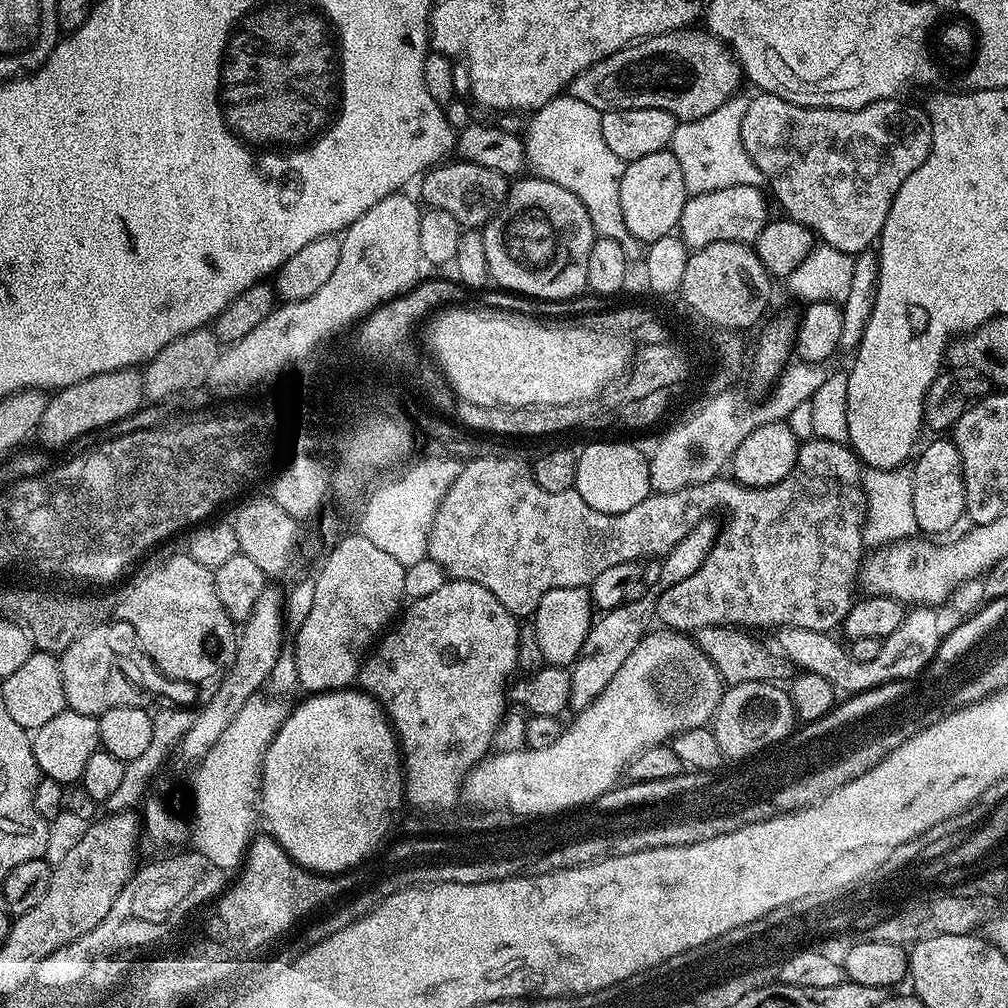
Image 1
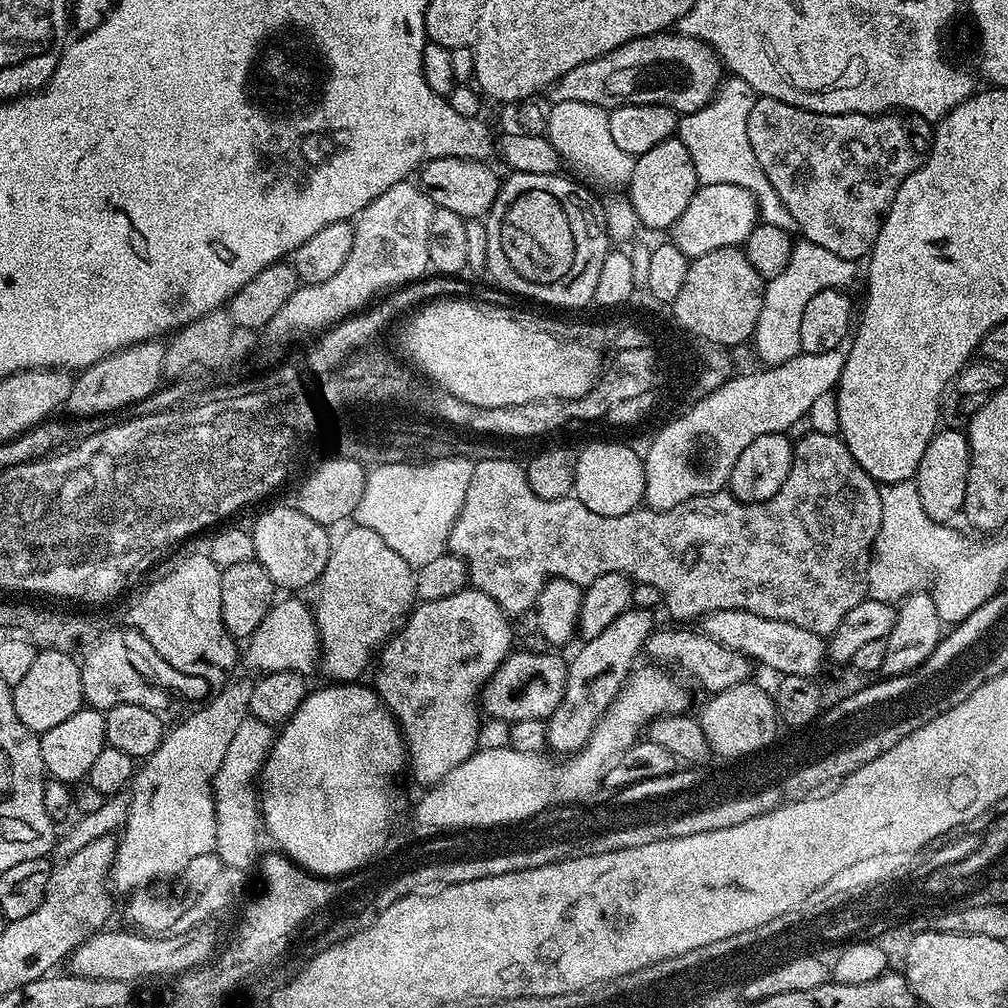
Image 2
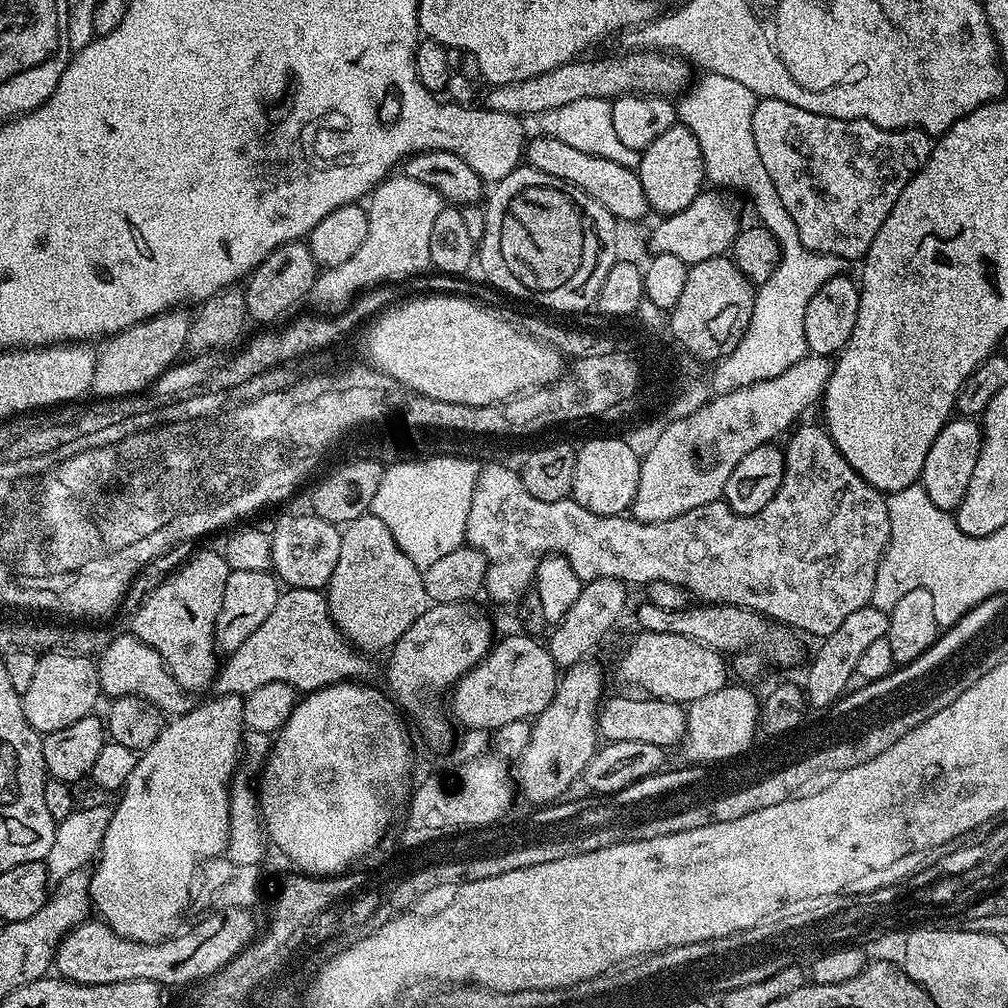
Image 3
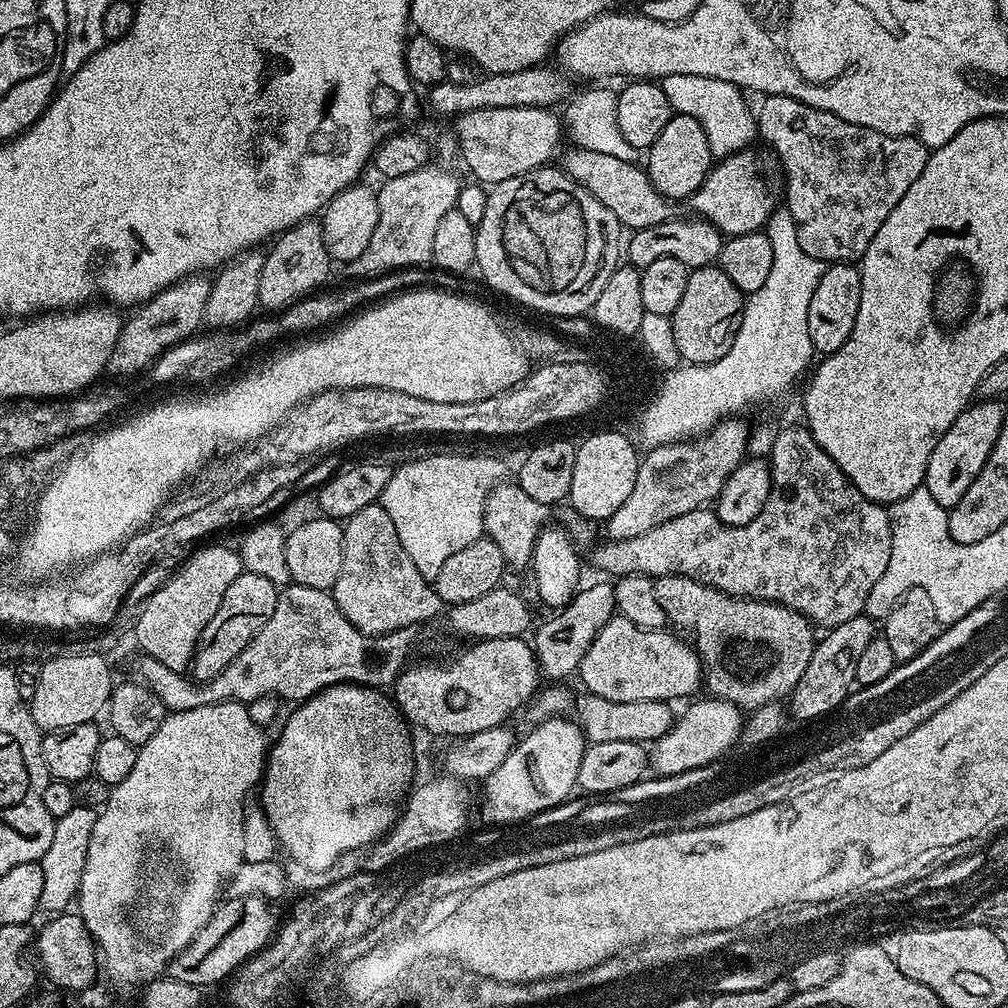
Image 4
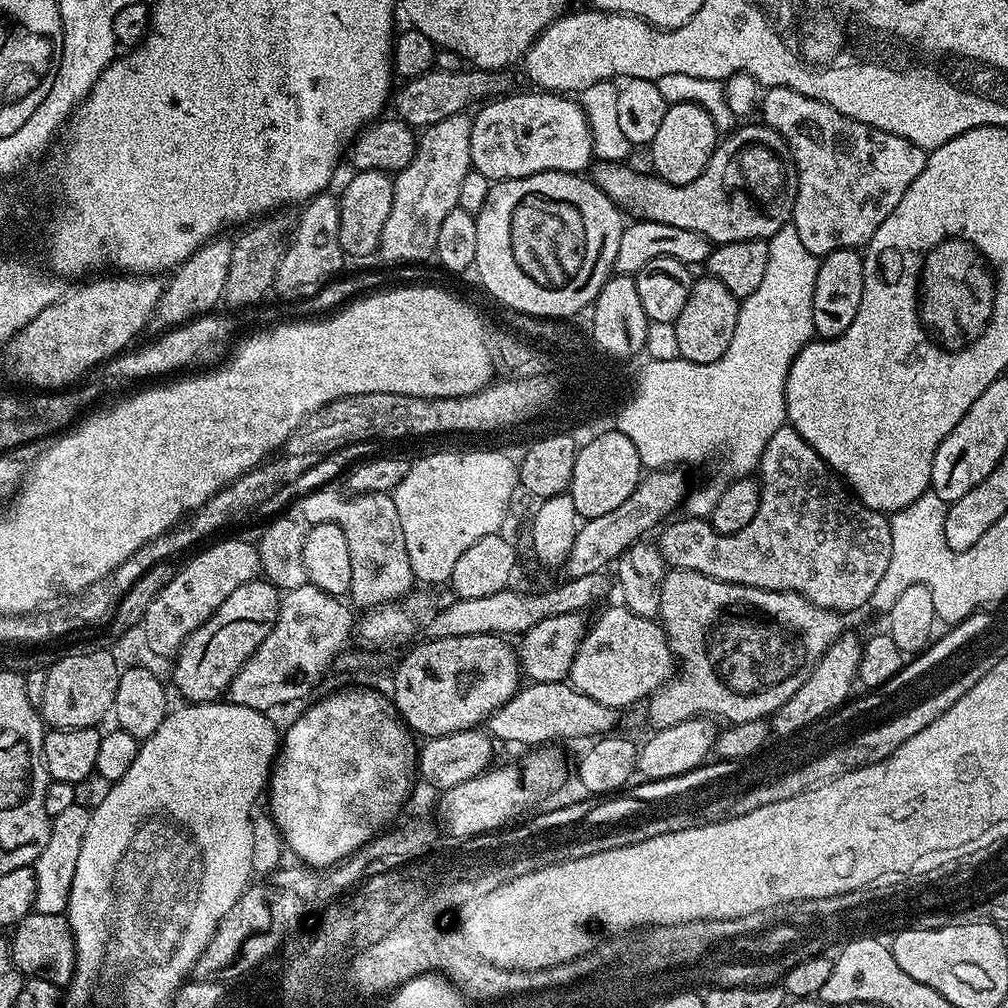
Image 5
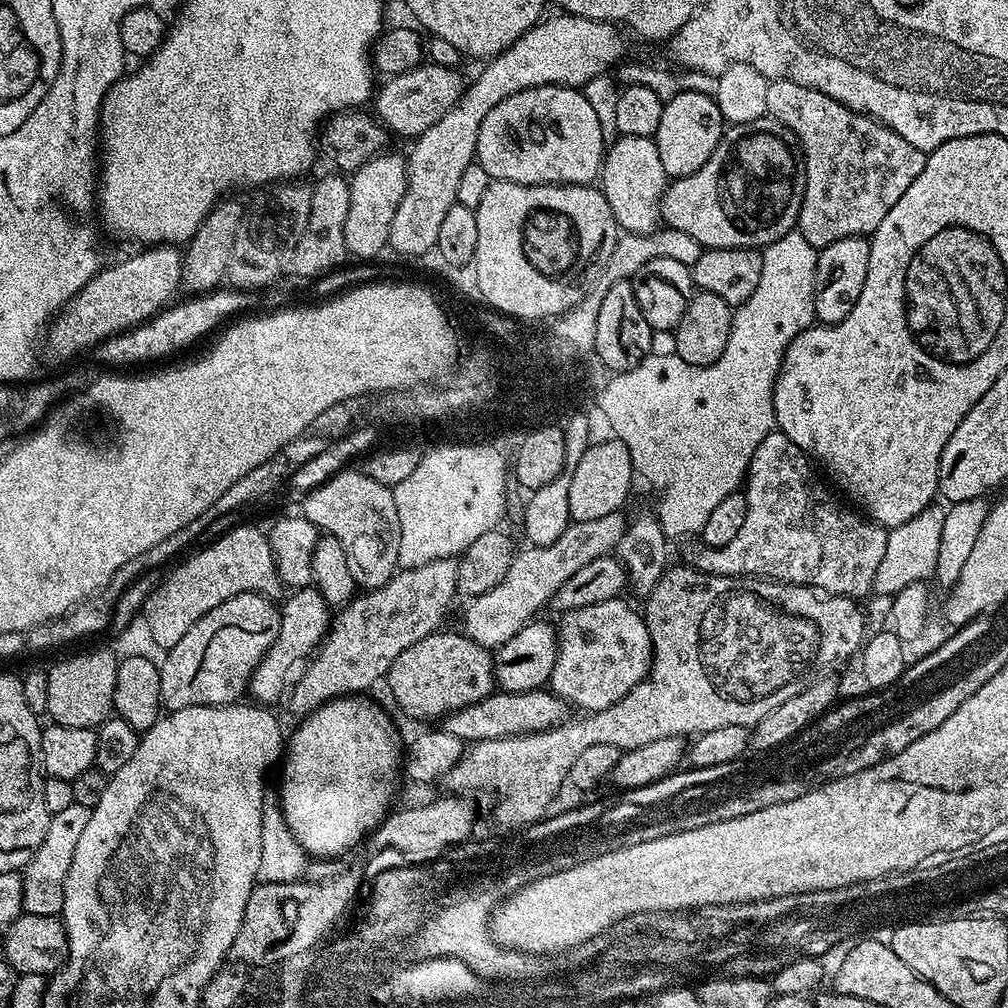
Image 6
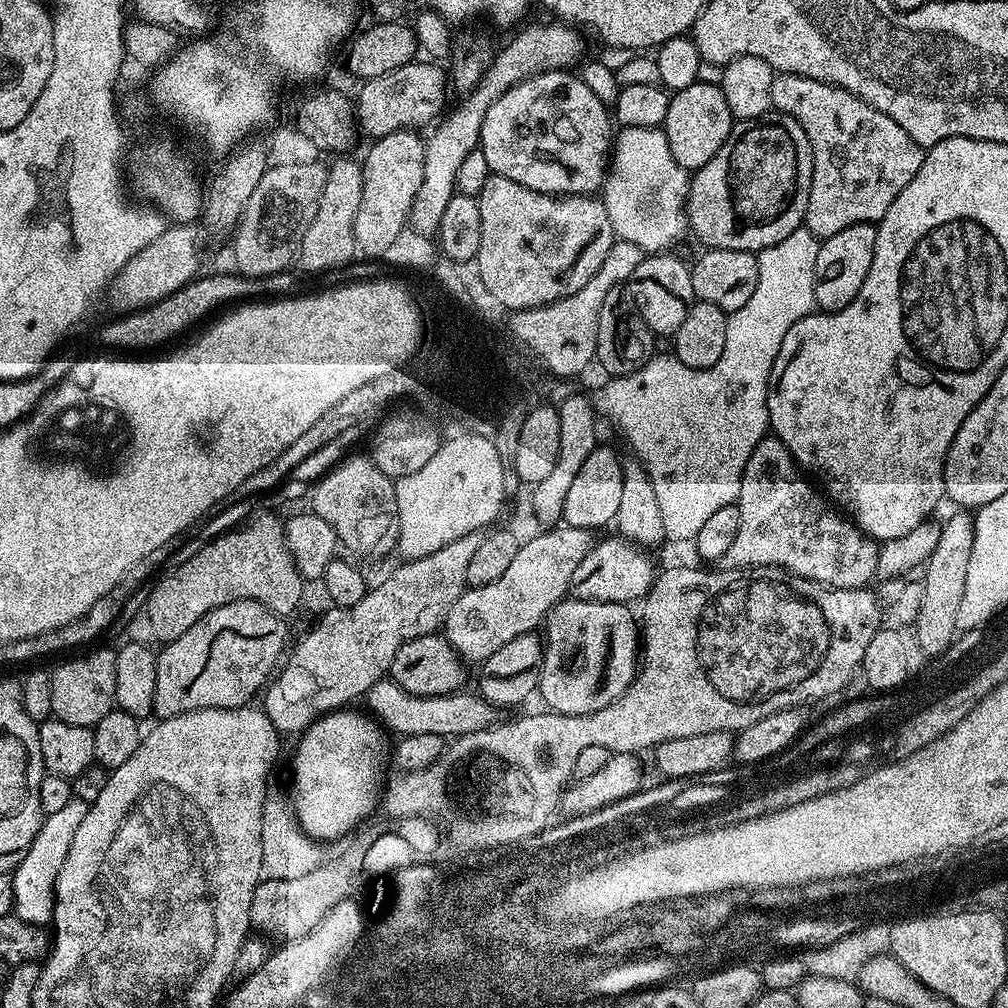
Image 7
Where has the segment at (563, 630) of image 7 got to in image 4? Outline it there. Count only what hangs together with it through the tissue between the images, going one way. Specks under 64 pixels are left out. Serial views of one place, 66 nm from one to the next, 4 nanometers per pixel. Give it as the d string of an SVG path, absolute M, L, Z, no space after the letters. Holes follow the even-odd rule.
M617 614L610 622L606 622L606 626L602 626L602 630L598 630L594 642L590 642L590 650L586 650L586 658L582 658L578 669L578 680L588 687L585 689L591 695L601 696L610 702L677 702L683 696L695 697L699 693L696 691L702 688L702 665L695 647L687 639L684 640L671 636L668 630L639 628L634 622Z

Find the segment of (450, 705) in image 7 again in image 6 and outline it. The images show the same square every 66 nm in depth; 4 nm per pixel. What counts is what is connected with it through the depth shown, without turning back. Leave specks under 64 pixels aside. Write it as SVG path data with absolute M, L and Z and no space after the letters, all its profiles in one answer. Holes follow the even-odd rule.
M503 690L493 691L491 695L482 698L478 702L466 705L443 717L443 731L454 734L462 741L475 742L478 740L493 740L503 736L524 736L527 732L544 732L555 724L562 724L570 716L570 705L551 690L537 690L535 692L506 692Z

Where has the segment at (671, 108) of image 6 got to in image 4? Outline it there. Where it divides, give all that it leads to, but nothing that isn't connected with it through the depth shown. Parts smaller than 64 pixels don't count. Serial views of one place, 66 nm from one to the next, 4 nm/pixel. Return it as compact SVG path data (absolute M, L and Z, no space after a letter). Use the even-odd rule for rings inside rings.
M673 114L670 122L666 122L662 134L658 134L652 147L647 149L646 156L648 178L654 190L658 190L658 194L665 196L669 202L687 201L691 198L698 190L698 186L702 186L714 163L709 143L706 142L706 130L702 130L698 118L679 114Z

